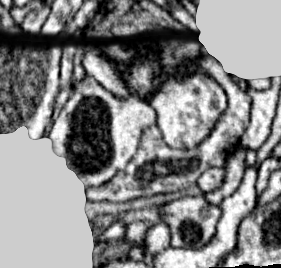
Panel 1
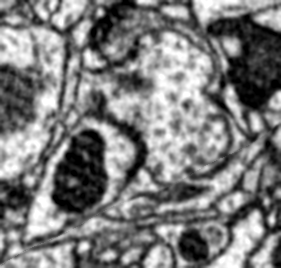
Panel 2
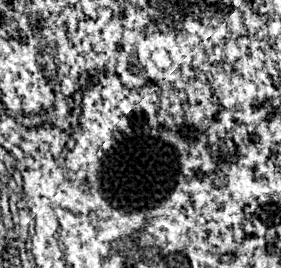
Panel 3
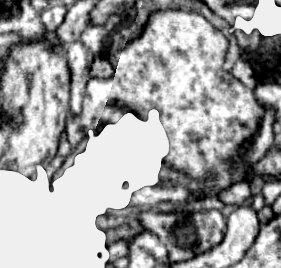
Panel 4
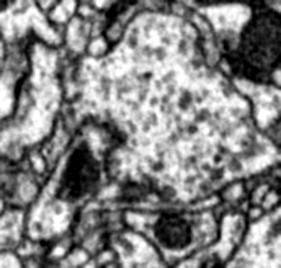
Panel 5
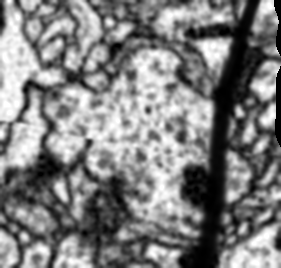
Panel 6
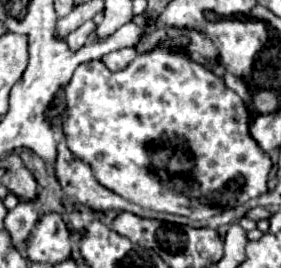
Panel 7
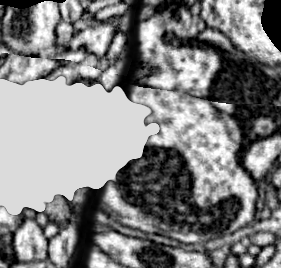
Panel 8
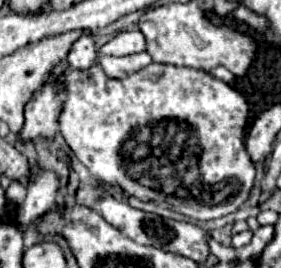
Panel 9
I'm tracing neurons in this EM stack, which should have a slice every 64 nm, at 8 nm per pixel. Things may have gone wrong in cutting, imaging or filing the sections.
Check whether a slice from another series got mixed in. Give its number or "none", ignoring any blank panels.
3

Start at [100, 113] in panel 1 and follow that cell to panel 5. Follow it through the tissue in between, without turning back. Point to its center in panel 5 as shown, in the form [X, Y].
[83, 167]

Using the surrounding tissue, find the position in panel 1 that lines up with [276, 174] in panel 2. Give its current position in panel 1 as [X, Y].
[263, 144]

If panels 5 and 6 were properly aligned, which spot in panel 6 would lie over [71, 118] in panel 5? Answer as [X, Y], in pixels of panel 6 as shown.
[98, 155]

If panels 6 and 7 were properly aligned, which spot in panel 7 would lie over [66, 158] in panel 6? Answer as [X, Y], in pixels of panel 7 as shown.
[52, 129]

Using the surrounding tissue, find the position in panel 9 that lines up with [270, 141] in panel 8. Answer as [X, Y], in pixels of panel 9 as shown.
[273, 117]

